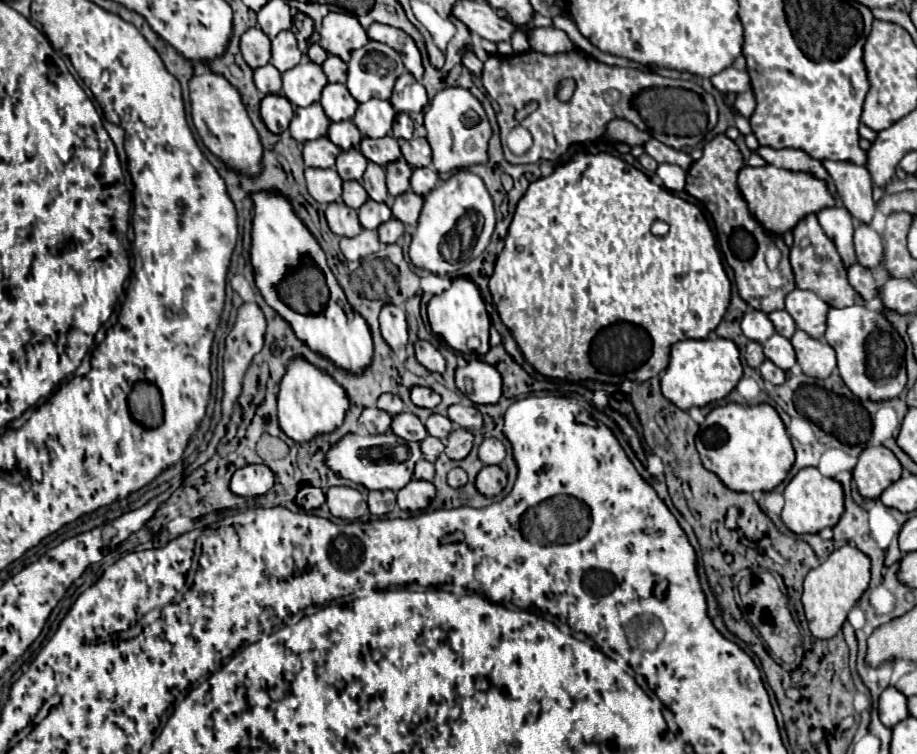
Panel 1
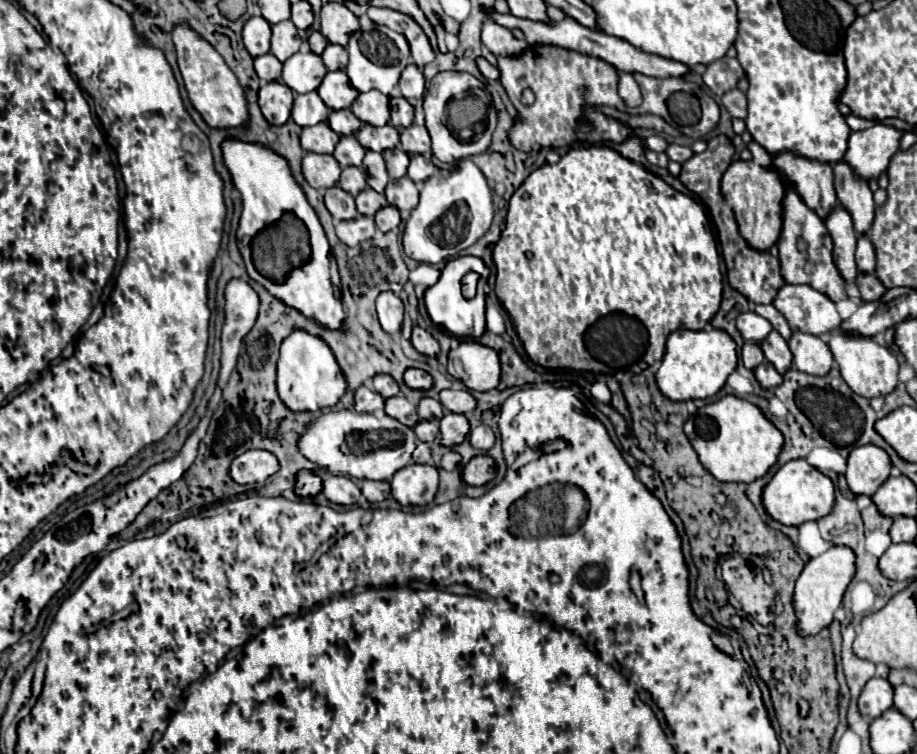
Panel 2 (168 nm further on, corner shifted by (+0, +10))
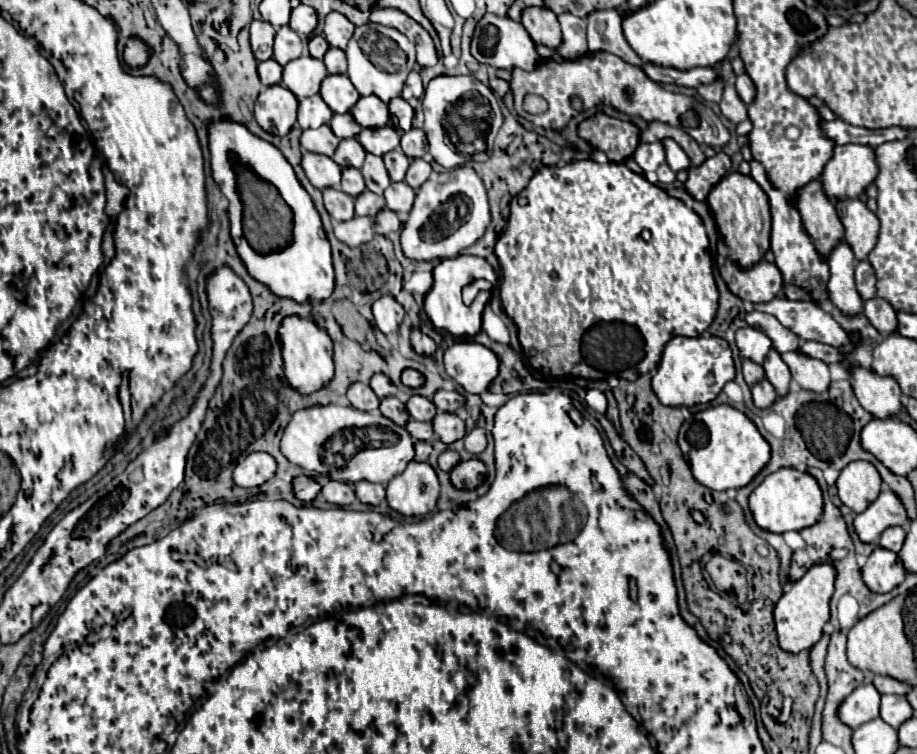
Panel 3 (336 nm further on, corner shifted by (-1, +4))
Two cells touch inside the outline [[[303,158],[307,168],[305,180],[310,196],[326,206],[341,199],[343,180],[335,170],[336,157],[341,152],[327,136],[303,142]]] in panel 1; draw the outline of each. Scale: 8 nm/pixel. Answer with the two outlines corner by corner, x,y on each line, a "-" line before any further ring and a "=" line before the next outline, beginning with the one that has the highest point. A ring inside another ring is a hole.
327,136
309,140
303,144
303,158
306,167
322,169
335,167
336,157
341,149
337,148
336,144
331,142
=
305,168
305,180
310,196
319,204
326,206
341,199
343,180
332,168

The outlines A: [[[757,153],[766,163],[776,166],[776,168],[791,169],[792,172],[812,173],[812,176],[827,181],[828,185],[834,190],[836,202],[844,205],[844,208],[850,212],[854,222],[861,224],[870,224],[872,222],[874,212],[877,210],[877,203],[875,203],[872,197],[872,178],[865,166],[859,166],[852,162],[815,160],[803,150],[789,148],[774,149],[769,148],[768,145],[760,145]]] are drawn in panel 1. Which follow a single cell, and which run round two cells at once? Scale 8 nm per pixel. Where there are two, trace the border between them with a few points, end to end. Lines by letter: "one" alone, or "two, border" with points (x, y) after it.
A: two, border (822, 161), (821, 163), (827, 171), (832, 186)

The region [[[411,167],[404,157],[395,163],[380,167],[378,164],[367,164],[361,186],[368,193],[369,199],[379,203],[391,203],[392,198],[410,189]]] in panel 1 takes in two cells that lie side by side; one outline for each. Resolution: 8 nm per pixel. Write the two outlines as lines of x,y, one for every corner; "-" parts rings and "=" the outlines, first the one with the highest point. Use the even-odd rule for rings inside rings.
400,157
395,163
386,165
385,179
391,198
410,189
412,171
413,169
407,164
404,157
=
373,163
367,164
361,186
368,193
369,199
379,203
391,203
392,198
388,192
385,179
385,167

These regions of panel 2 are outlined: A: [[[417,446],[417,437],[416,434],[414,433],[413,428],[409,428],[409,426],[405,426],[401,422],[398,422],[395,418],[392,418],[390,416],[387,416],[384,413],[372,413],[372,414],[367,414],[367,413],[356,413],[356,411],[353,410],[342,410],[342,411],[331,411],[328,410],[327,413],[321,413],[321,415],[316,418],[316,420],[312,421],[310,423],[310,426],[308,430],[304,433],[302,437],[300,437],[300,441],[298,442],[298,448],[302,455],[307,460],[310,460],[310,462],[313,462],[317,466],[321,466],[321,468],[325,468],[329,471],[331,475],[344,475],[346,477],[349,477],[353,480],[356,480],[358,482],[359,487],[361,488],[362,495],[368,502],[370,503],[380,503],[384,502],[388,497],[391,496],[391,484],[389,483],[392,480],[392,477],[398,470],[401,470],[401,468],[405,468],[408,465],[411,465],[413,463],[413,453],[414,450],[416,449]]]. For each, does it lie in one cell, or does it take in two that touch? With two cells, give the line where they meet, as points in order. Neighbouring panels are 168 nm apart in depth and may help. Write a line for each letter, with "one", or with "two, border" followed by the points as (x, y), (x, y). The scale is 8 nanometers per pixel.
A: two, border (358, 482), (365, 478), (384, 480), (388, 483)

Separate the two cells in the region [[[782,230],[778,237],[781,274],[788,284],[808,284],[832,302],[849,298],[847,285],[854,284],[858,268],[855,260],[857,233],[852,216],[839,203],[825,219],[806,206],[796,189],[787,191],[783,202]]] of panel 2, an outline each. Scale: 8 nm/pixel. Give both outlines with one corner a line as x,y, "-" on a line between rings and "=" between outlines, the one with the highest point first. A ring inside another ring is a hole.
792,187
787,191
787,197
784,197
783,208
782,230
777,246
781,274
786,283
808,284
835,303
849,298
848,284
834,263
834,244
823,219
806,206
796,189
=
839,203
823,219
833,240
833,258
836,267
847,284
854,284
858,268
855,260
857,233
854,230
852,216

